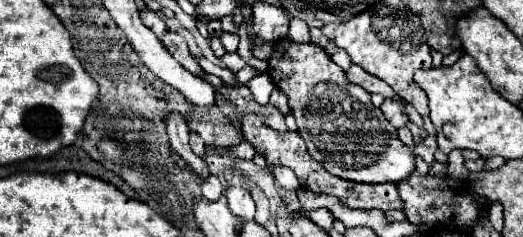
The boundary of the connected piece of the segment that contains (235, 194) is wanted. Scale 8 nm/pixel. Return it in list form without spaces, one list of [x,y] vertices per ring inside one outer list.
[[[229,185],[225,189],[225,195],[227,195],[227,203],[229,203],[229,209],[233,215],[241,217],[241,219],[247,219],[251,221],[253,215],[255,215],[255,201],[251,197],[251,193],[243,187],[233,187]]]

